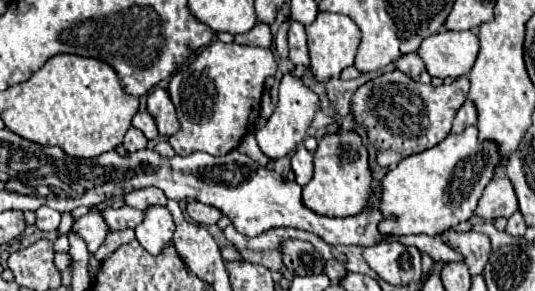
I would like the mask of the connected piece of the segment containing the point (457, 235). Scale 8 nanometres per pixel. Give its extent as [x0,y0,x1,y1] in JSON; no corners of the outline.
[441,229,491,275]

